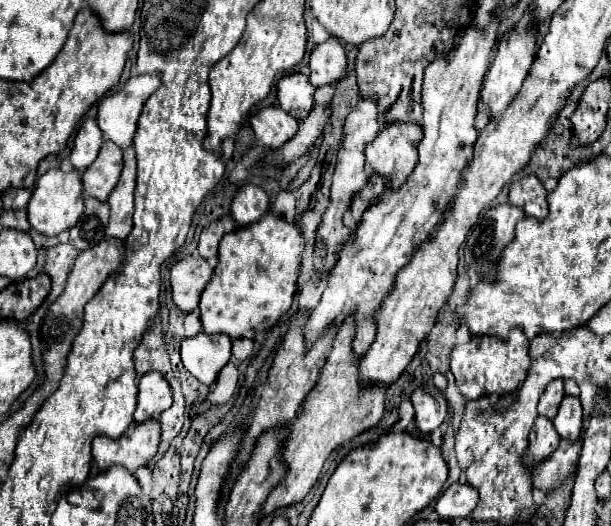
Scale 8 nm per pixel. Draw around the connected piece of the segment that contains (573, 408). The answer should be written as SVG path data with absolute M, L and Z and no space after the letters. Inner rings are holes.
M565 396L557 416L553 418L553 424L559 432L559 436L567 442L579 442L583 434L583 408L579 398Z

